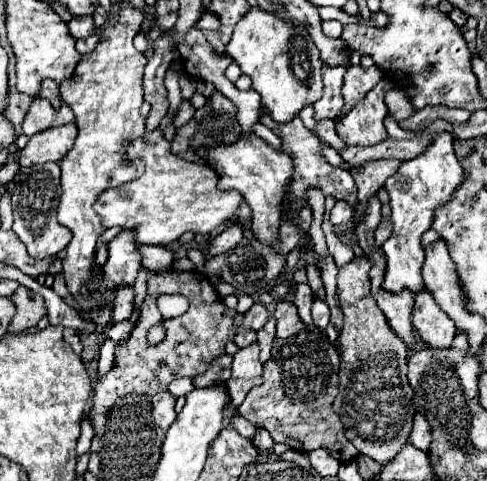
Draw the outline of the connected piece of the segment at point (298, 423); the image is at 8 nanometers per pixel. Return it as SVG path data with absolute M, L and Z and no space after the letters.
M278 302L274 316L278 320L278 330L272 358L264 364L264 382L250 390L238 408L240 416L256 428L266 428L278 444L286 444L300 452L324 448L336 460L352 462L358 450L346 440L342 422L338 422L332 410L332 400L338 394L338 350L328 342L322 330L300 322L294 304Z

